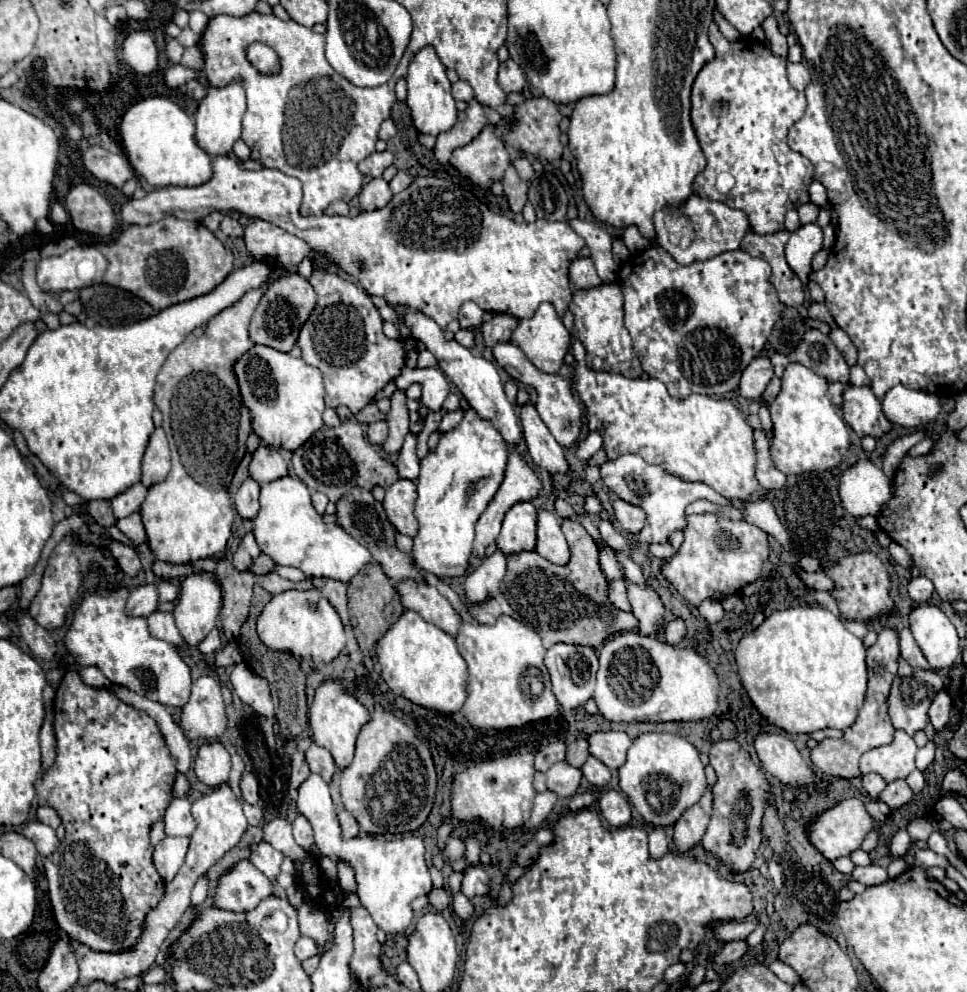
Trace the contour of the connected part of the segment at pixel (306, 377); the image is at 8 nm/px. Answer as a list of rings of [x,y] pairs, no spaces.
[[[254,344],[250,352],[234,364],[234,376],[240,386],[242,402],[250,408],[252,430],[270,446],[294,452],[316,430],[322,428],[324,412],[324,384],[318,368],[306,364],[302,358],[292,358],[286,352]]]

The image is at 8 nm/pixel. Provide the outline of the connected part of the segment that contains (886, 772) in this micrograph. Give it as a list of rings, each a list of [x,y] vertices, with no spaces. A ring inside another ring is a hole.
[[[896,730],[894,740],[890,744],[870,748],[860,758],[860,770],[862,774],[878,772],[886,782],[892,782],[896,778],[906,778],[914,768],[914,756],[918,746],[906,732]]]

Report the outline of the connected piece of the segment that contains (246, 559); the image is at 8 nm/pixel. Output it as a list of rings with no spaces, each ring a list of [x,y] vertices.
[[[248,532],[248,534],[242,538],[238,550],[234,552],[234,556],[232,556],[232,564],[234,564],[236,570],[250,570],[254,558],[258,558],[260,554],[261,549],[258,548],[258,544],[256,544],[256,540],[254,540],[254,534]]]

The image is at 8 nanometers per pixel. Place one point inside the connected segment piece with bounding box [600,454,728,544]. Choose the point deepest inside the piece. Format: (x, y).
(664, 497)

